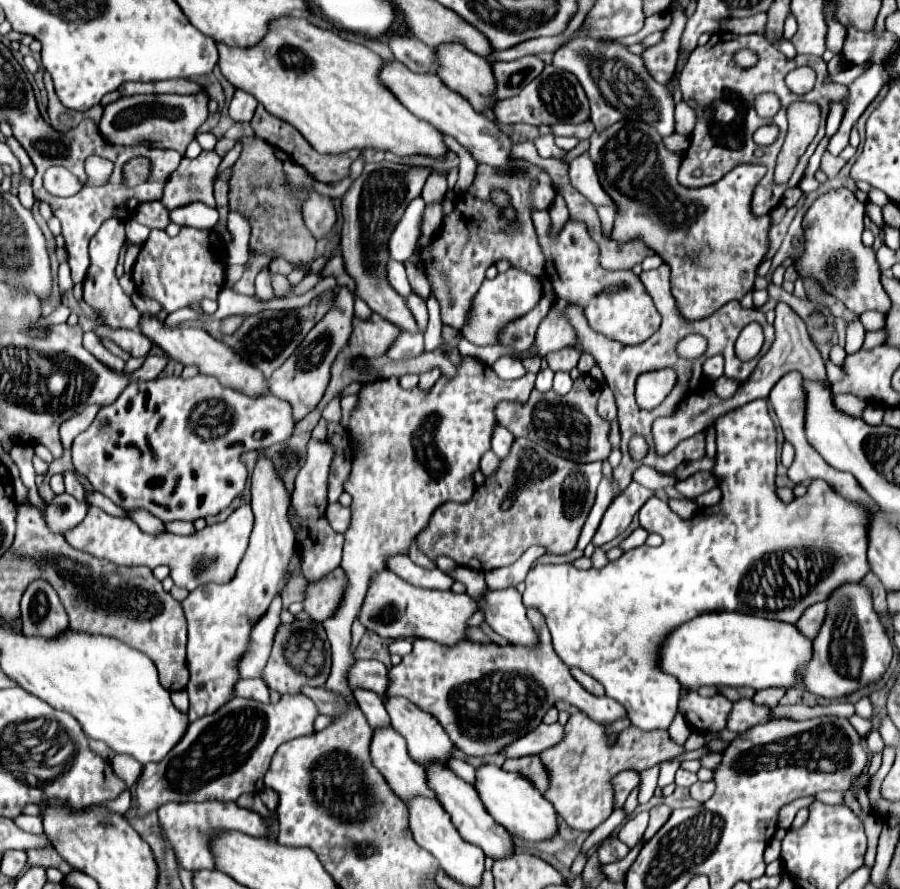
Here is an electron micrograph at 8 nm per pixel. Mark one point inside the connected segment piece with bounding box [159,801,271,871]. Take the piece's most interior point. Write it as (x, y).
(187, 825)

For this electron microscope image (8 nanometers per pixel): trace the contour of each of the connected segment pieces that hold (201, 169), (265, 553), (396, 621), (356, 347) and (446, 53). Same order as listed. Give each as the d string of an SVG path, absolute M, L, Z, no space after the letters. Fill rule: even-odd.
M201 151L201 155L195 159L183 157L177 171L169 175L169 183L163 187L161 203L169 211L195 201L215 207L213 181L217 177L219 163L221 155L215 151Z
M267 457L257 461L257 467L251 475L251 507L255 513L255 525L249 537L247 553L235 577L223 585L205 583L191 591L185 601L181 601L189 627L189 721L211 715L233 697L233 685L239 679L237 661L247 649L249 633L269 609L275 593L283 591L289 579L285 577L285 569L291 555L295 553L295 537L287 519L289 493Z
M383 569L383 571L377 571L369 581L369 591L365 595L365 603L361 605L357 619L367 631L373 631L385 639L421 637L421 639L433 639L445 645L455 645L465 637L467 619L475 611L477 611L477 603L473 601L473 597L465 593L457 595L451 591L421 589L403 581L393 571Z
M377 313L369 317L369 321L353 319L353 333L349 337L347 349L353 357L379 357L385 355L389 345L397 339L401 333L399 327L389 323L387 319L381 319Z
M443 43L441 47L435 47L435 55L437 55L437 75L449 89L463 95L477 111L481 111L485 107L491 109L495 105L495 101L493 101L495 79L493 79L491 65L483 57L471 53L469 49L461 47L459 43L455 43L455 45Z

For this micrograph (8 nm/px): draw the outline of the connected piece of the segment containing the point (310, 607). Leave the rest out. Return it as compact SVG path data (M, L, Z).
M341 567L333 569L325 579L317 583L307 583L303 609L313 621L325 621L339 607L345 591L345 573Z

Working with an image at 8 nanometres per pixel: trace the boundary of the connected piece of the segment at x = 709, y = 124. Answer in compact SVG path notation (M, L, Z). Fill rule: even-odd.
M717 31L711 35L709 43L703 45L703 47L697 47L687 65L683 67L683 71L679 73L679 89L681 89L681 95L683 95L683 101L697 113L697 123L695 123L695 129L693 129L693 135L689 139L689 149L685 151L685 157L683 157L683 163L681 163L681 169L679 169L679 183L685 185L685 187L703 187L703 185L711 185L715 181L719 181L725 173L729 173L733 167L737 165L743 165L743 163L757 163L757 157L753 155L753 151L757 149L757 145L753 143L753 133L761 127L761 125L767 125L767 123L773 123L779 127L779 137L775 139L775 143L763 147L763 157L761 157L761 165L767 167L767 175L757 183L755 187L755 193L753 193L753 203L751 203L751 209L753 209L753 215L767 215L771 209L775 209L779 205L779 197L781 195L775 195L773 193L773 187L775 187L775 181L773 181L773 169L775 169L775 159L777 159L777 153L783 145L783 139L785 139L785 129L787 129L787 119L785 119L785 111L787 107L793 103L793 101L807 101L807 103L819 103L819 109L821 109L821 127L819 127L819 133L817 137L813 139L811 145L807 148L803 154L803 161L799 161L799 165L795 167L795 173L789 181L789 187L797 187L805 169L807 169L807 163L809 163L809 157L815 152L815 147L819 145L819 141L823 139L825 135L825 117L827 117L827 111L829 111L829 101L835 99L835 101L843 101L845 95L847 95L847 87L845 85L837 85L837 83L831 83L827 85L825 83L825 73L827 73L827 63L821 59L821 57L813 57L813 55L797 55L795 59L787 59L781 51L777 51L763 35L757 35L757 33L751 33L751 35L735 35L735 33L727 33L727 31ZM741 47L749 47L753 51L759 53L759 63L751 69L741 69L735 65L733 61L733 53ZM799 65L809 65L815 73L817 73L817 83L813 87L813 91L805 93L805 95L795 95L787 89L785 85L785 75L799 67ZM759 93L775 93L779 95L781 99L781 111L773 117L773 119L761 119L757 117L755 113L755 107L753 107L753 101ZM693 169L703 169L703 177L693 177Z

